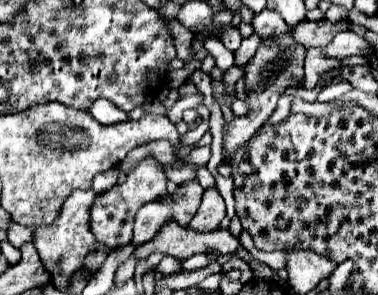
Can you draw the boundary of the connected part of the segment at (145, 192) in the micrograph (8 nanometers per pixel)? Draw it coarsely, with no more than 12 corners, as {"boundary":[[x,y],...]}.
{"boundary":[[155,158],[95,196],[89,228],[111,248],[131,242],[135,212],[167,196]]}

